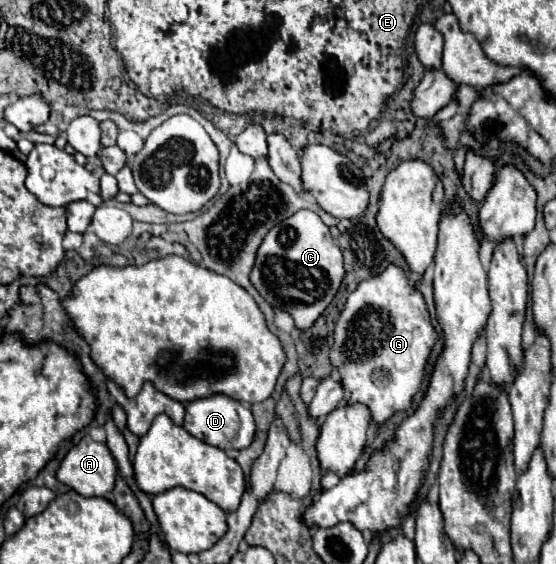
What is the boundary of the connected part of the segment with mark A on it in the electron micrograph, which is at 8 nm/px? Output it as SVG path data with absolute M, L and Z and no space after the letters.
M88 434L74 446L70 448L70 452L64 456L58 472L56 472L56 478L74 488L78 494L82 496L88 496L88 498L98 498L98 496L110 496L112 488L114 488L114 482L116 482L116 474L118 474L118 466L116 466L116 460L110 452L110 448L106 444L100 444L100 442L94 442Z

